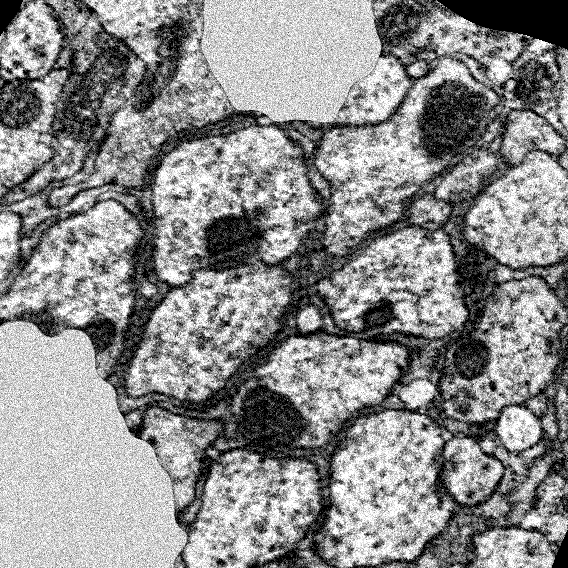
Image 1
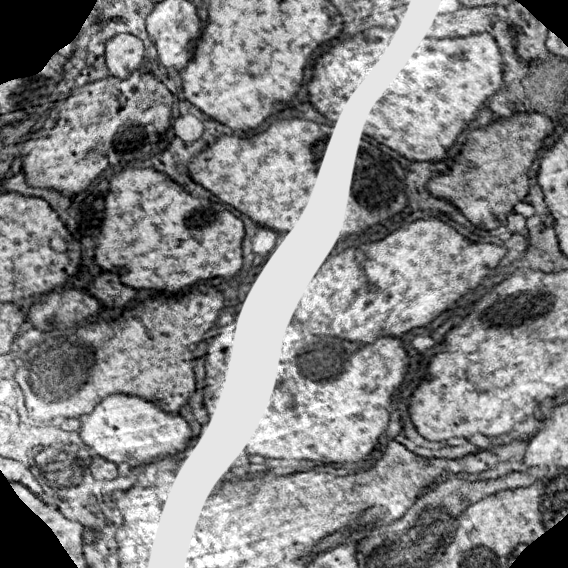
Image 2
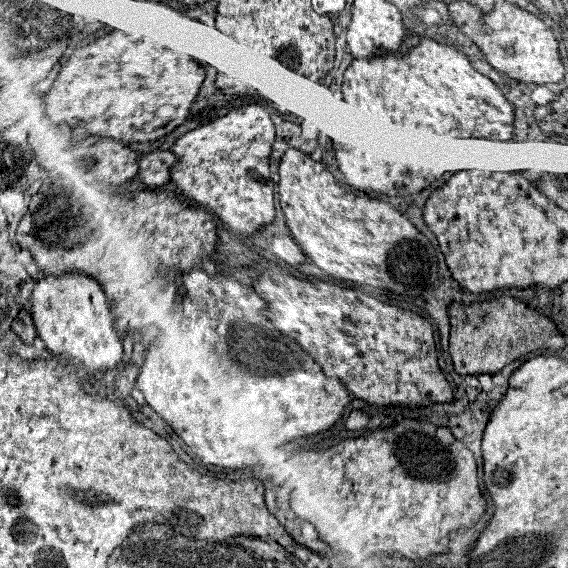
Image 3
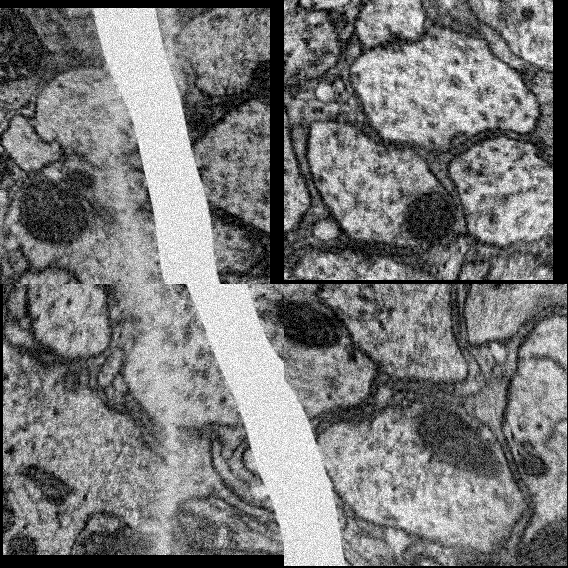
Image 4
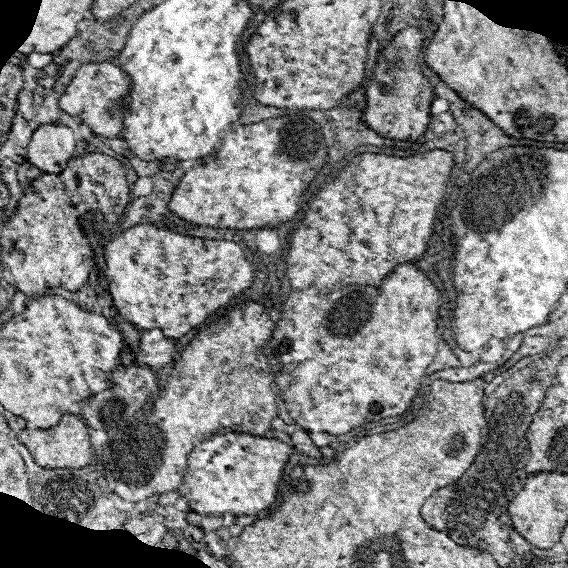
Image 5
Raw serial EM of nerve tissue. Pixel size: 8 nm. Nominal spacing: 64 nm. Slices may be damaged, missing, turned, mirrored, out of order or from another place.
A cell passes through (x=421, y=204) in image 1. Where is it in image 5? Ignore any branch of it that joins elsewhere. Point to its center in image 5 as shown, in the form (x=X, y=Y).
(x=156, y=349)

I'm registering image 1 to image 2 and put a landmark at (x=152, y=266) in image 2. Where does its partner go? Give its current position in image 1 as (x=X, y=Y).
(x=400, y=254)

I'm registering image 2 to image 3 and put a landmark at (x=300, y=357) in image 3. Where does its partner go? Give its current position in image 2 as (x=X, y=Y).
(x=344, y=343)

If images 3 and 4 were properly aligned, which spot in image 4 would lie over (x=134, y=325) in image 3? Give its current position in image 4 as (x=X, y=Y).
(x=124, y=311)

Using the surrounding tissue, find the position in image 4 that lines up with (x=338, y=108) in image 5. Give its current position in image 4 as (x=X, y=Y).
(x=473, y=239)

